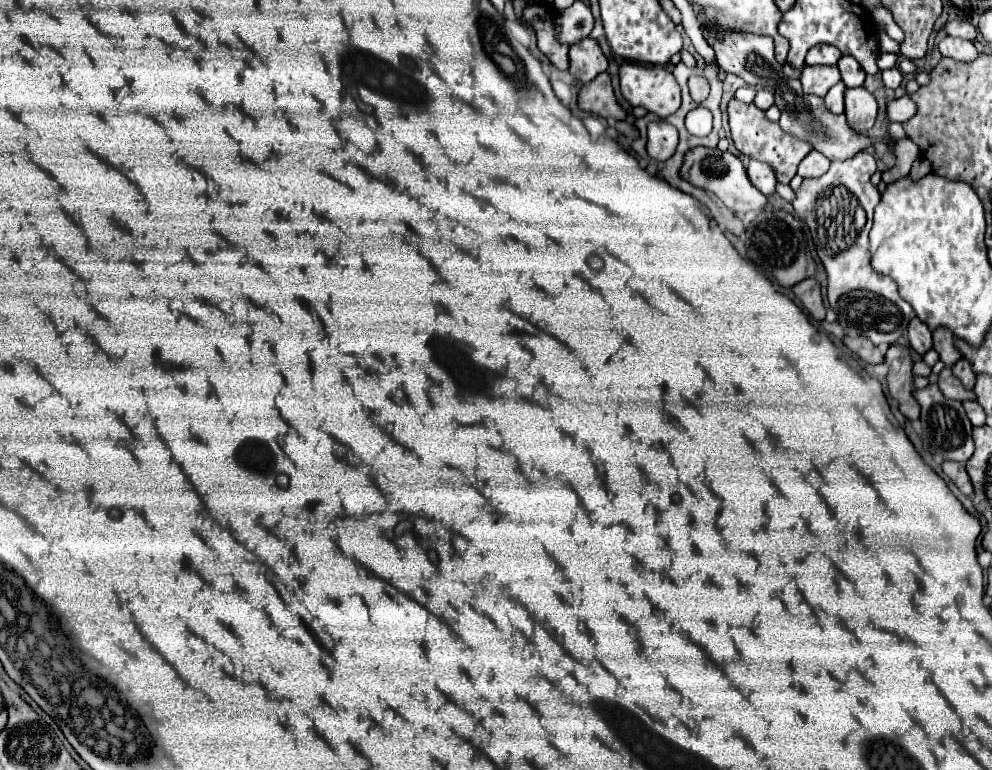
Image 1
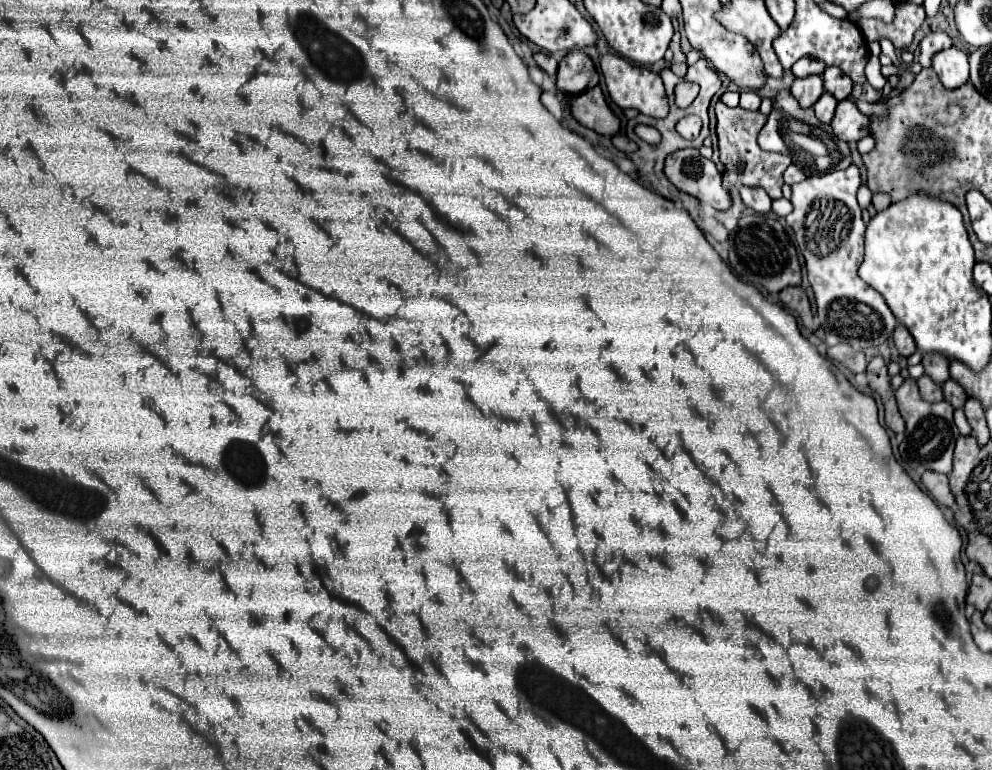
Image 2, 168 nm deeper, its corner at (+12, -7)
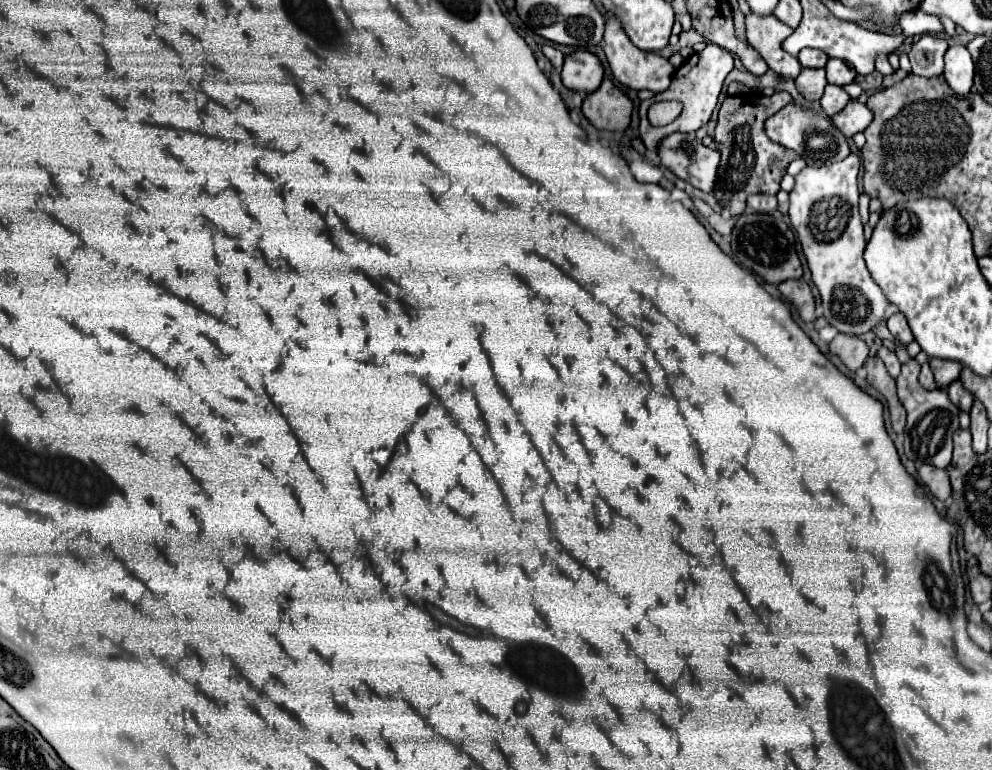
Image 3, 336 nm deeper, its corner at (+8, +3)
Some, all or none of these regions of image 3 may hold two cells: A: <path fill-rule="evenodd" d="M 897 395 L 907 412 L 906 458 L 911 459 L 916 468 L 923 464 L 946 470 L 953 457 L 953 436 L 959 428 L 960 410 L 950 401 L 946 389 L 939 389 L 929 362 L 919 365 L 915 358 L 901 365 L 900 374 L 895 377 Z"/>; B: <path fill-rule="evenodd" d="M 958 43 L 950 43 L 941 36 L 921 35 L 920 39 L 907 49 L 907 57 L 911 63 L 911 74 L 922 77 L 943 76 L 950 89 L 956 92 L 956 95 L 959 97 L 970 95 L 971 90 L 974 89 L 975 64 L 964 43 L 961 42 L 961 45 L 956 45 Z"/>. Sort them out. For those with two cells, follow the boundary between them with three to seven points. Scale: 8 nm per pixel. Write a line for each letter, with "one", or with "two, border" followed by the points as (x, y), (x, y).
A: two, border (921, 366), (918, 373), (920, 384), (929, 389), (937, 388)
B: two, border (950, 43), (944, 53), (943, 75)

